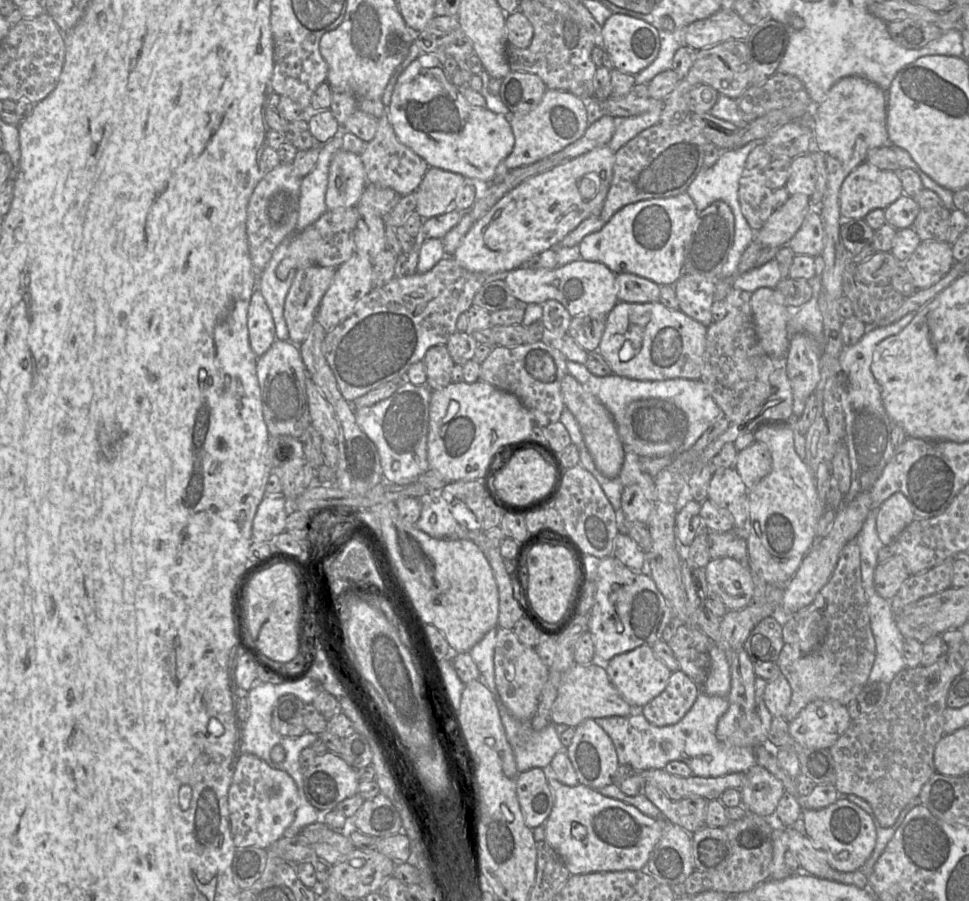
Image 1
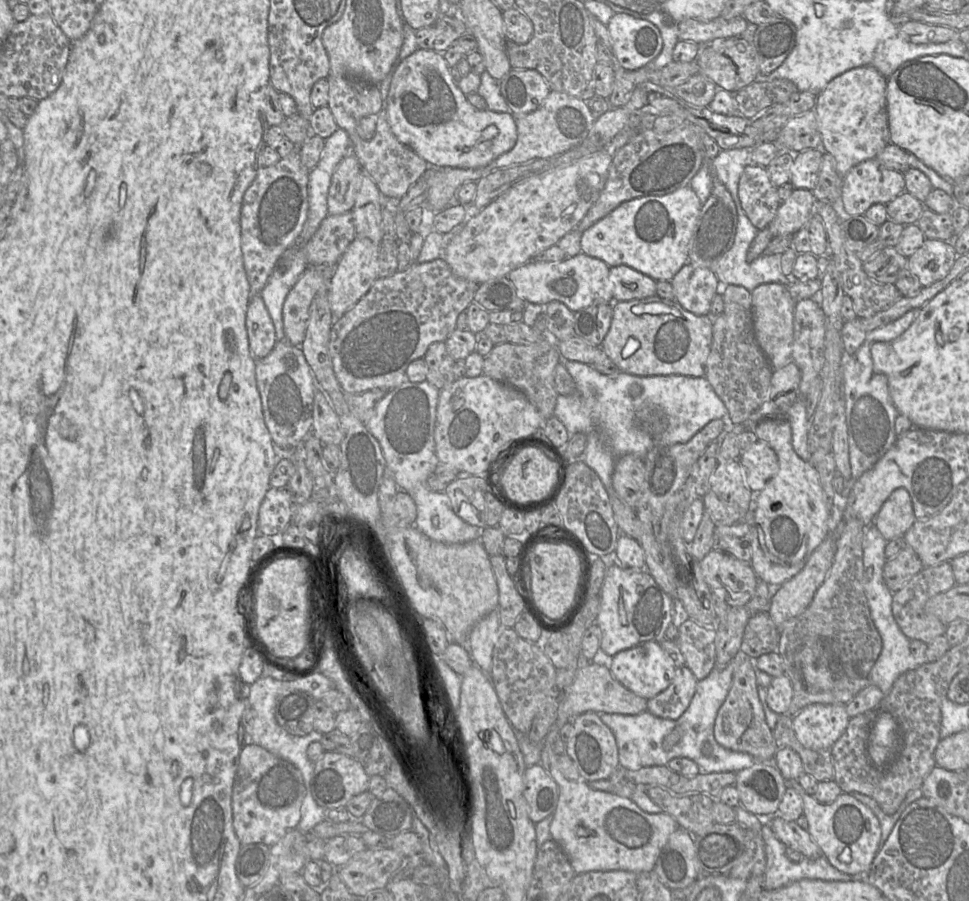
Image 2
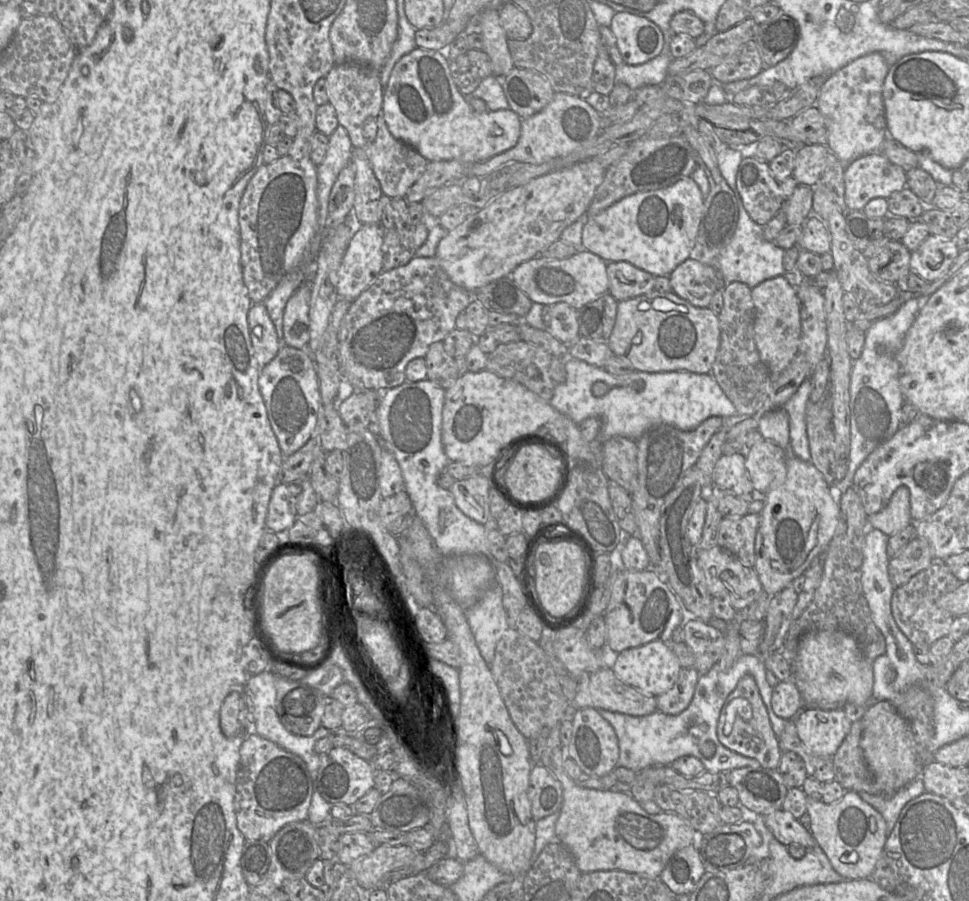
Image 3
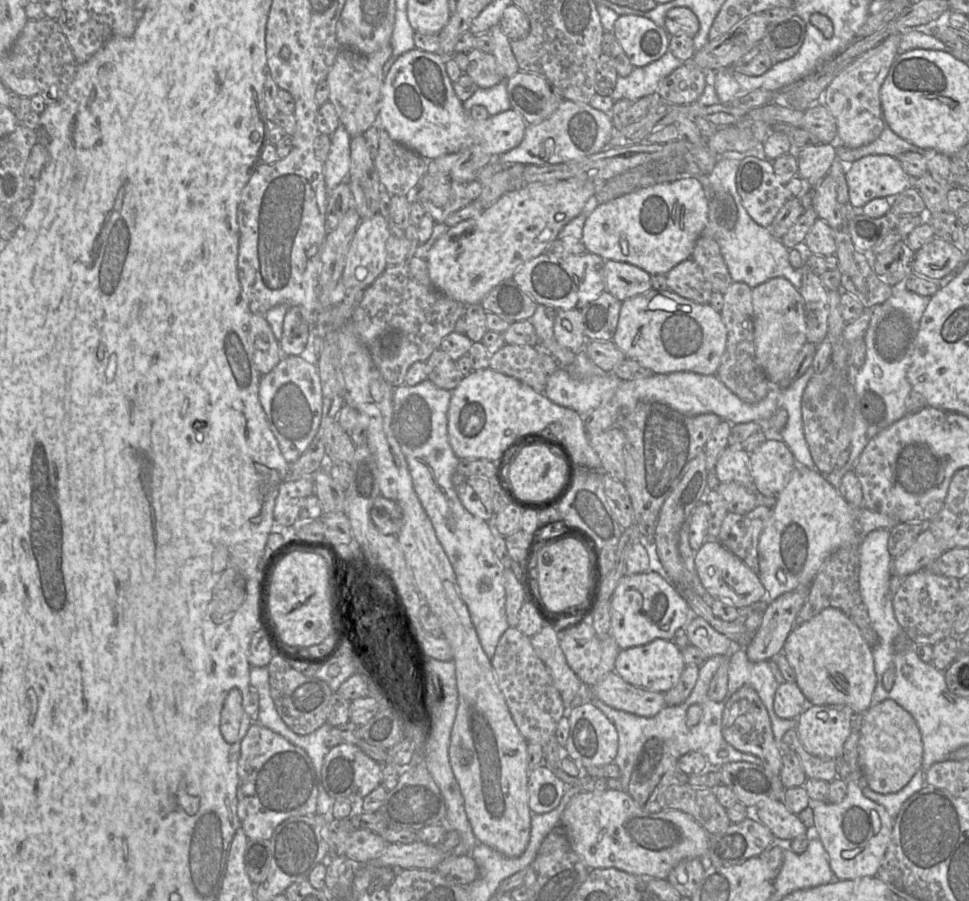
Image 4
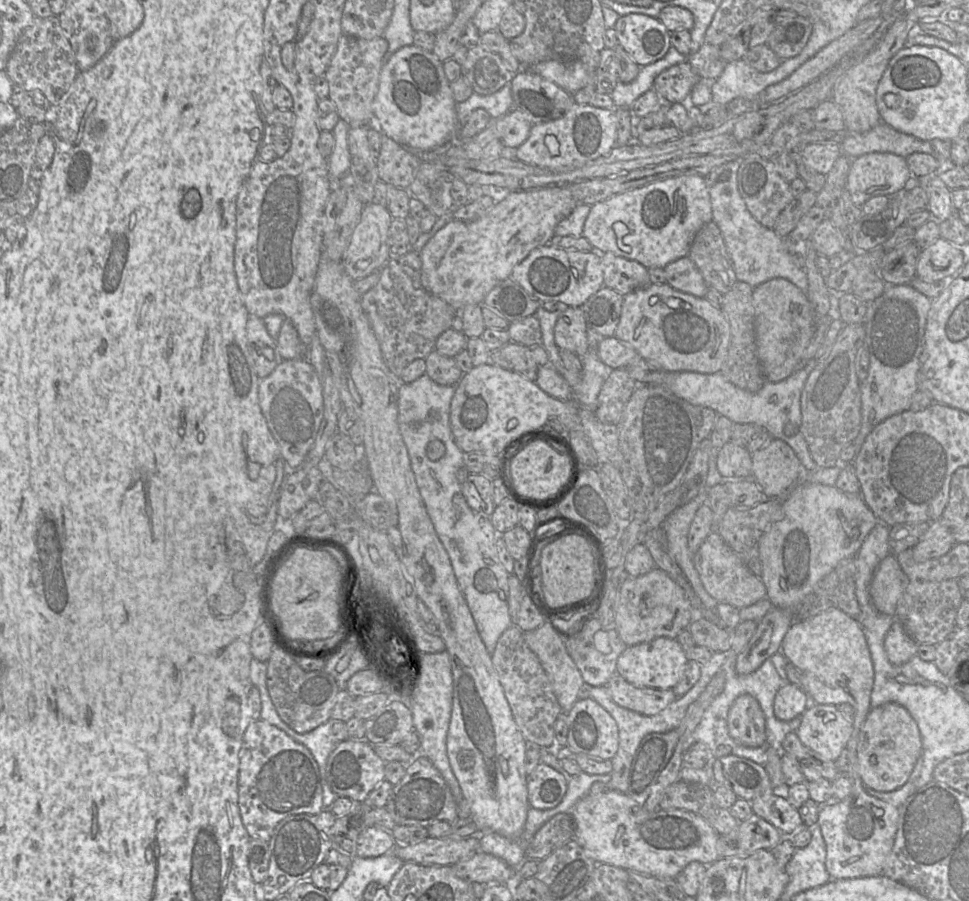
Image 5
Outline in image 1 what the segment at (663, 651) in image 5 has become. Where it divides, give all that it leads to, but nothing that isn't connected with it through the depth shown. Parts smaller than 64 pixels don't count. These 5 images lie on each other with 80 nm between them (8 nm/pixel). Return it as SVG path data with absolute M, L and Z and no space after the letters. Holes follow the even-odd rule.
M647 644L614 656L609 661L606 672L612 685L634 710L640 710L657 697L667 686L672 674L666 665L654 655L651 645Z

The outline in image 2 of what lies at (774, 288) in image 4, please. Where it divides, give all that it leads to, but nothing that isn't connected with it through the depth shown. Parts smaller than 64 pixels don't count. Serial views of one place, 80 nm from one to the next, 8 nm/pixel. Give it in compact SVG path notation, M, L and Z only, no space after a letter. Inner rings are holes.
M780 283L758 285L752 292L753 323L757 343L774 370L792 362L795 302L787 286Z

